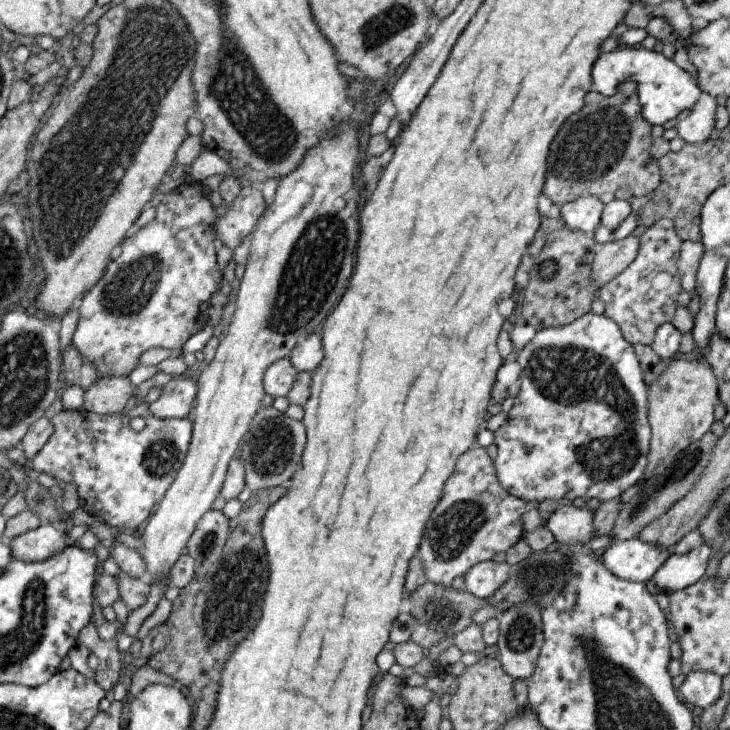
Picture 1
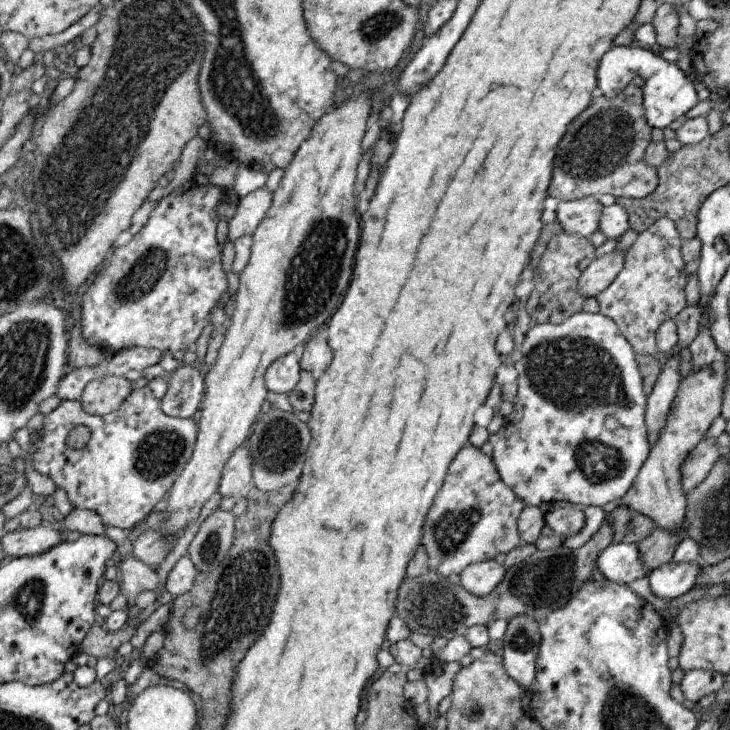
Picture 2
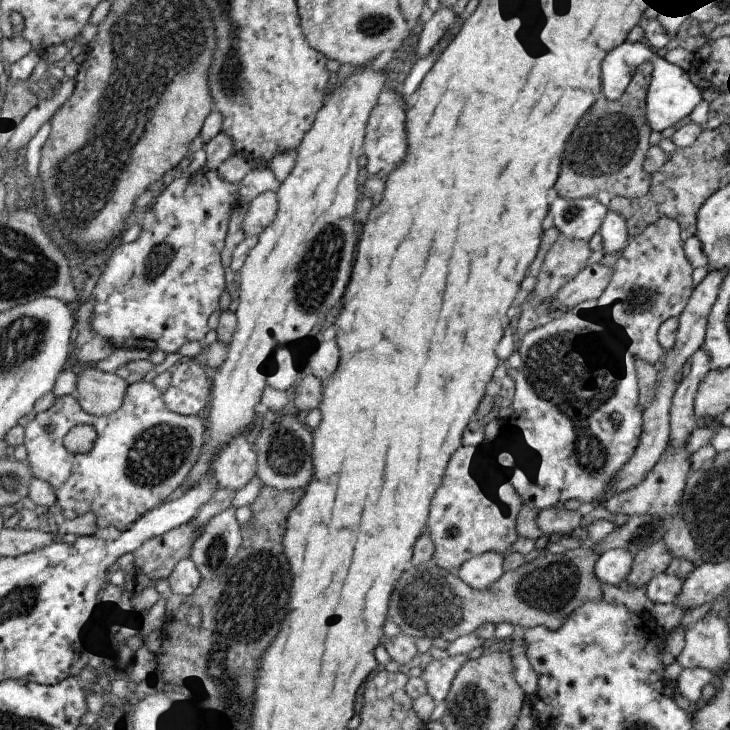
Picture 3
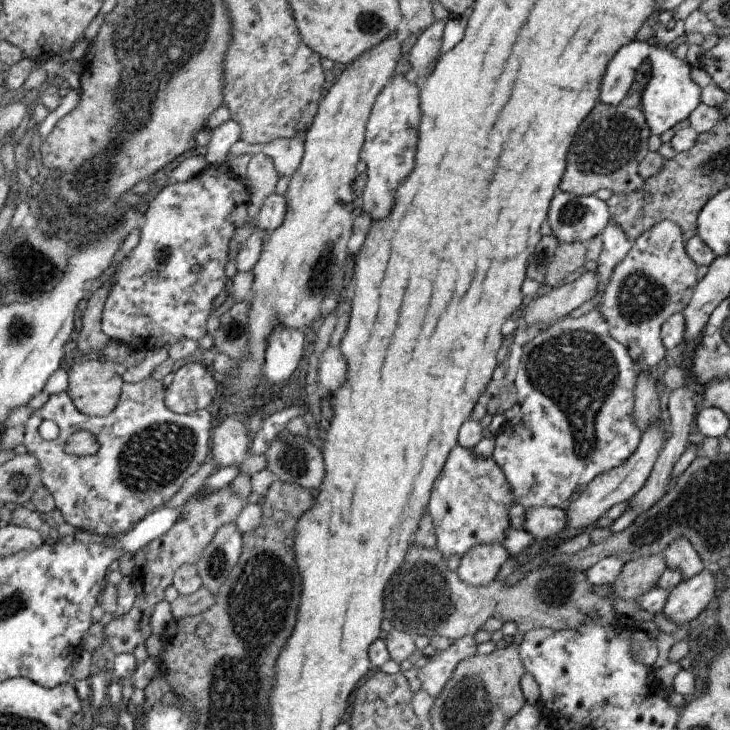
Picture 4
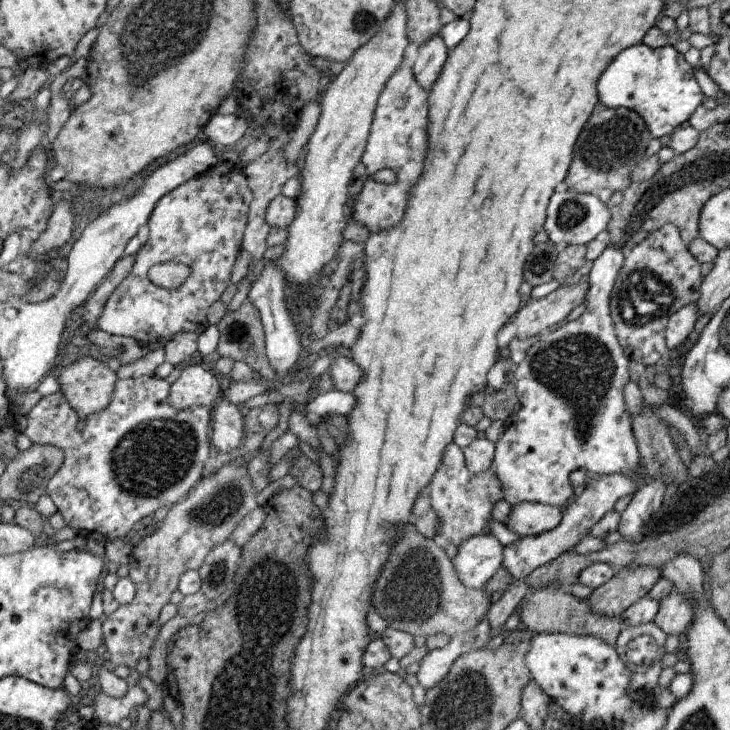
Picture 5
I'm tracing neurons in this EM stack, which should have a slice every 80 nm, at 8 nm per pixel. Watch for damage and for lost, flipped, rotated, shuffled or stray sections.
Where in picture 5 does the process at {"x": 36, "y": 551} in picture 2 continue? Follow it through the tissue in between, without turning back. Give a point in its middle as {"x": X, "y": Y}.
{"x": 7, "y": 540}

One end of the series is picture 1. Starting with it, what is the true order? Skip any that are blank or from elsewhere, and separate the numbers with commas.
1, 2, 3, 4, 5

